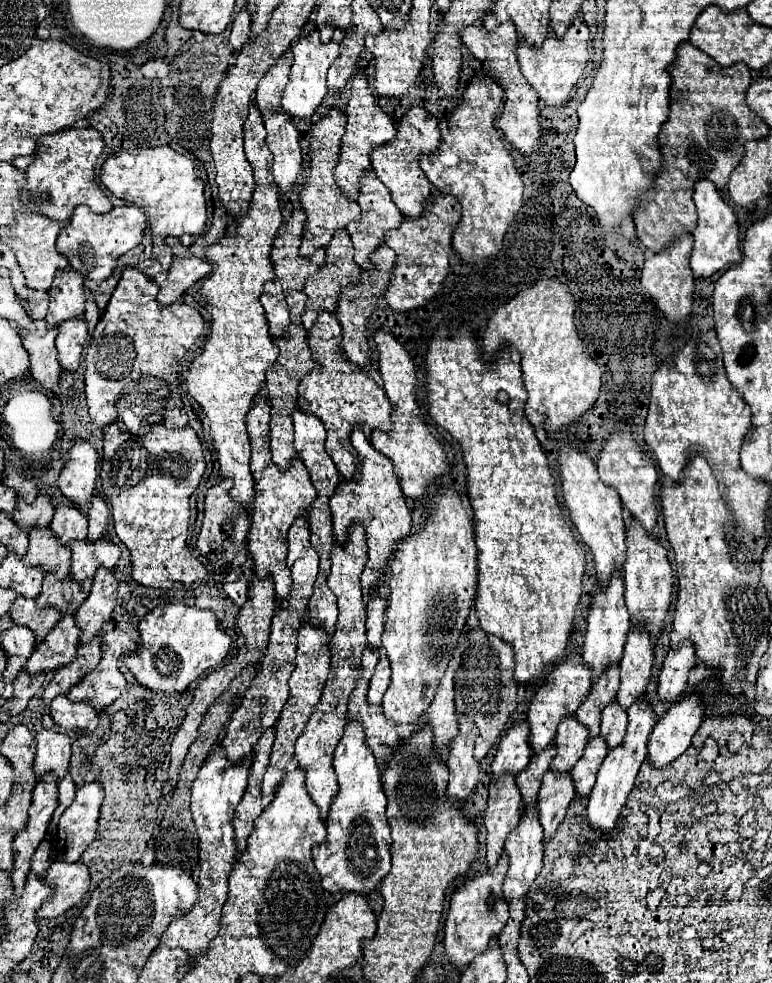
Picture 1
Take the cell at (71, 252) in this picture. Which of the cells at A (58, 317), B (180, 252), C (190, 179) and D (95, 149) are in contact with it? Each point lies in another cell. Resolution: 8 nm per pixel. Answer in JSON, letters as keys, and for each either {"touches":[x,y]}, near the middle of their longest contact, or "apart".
{"A":{"touches":[77,271]},"B":"apart","C":{"touches":[141,210]},"D":{"touches":[90,209]}}

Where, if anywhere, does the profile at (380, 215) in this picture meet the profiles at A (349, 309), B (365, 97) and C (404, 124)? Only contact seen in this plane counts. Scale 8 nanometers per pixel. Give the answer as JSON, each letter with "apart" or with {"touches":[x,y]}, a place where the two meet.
{"A":{"touches":[369,259]},"B":{"touches":[359,182]},"C":{"touches":[388,191]}}

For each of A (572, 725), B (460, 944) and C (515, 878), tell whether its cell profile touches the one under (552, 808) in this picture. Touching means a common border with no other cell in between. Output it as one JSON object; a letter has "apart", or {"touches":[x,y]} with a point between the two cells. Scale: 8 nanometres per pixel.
{"A":{"touches":[559,771]},"B":"apart","C":{"touches":[539,821]}}

